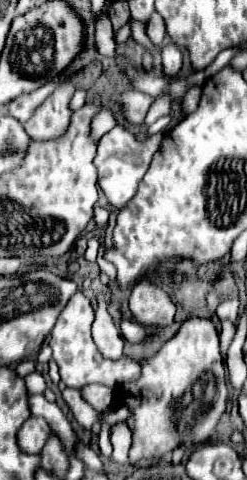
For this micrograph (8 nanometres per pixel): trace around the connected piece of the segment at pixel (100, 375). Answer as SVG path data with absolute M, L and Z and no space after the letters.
M78 290L70 302L66 304L66 308L62 310L62 314L58 316L52 332L50 332L50 348L52 348L52 358L60 368L60 376L62 382L68 388L84 388L86 384L92 382L100 382L106 384L110 388L120 386L126 380L136 380L138 378L138 364L130 358L120 358L118 362L112 362L108 358L104 358L100 354L100 350L96 348L92 336L90 336L90 326L94 322L94 310L90 306L90 300Z

